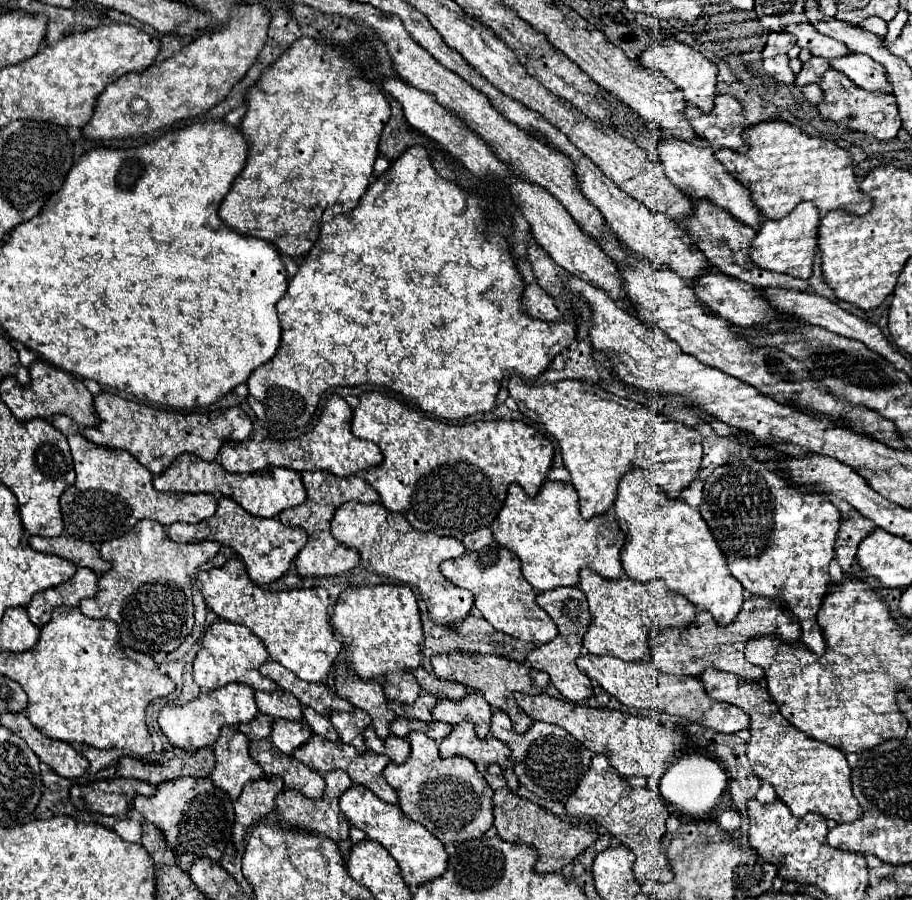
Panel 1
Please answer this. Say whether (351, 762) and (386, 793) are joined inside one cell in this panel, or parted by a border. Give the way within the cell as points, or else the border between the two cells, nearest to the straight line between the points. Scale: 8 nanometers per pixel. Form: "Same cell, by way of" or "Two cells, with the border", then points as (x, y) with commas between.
Same cell, by way of (364, 778)

